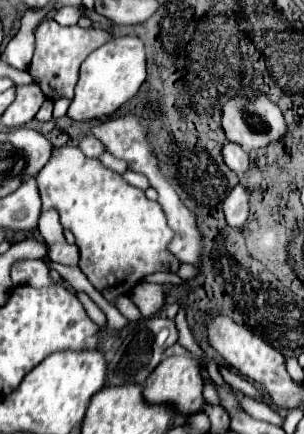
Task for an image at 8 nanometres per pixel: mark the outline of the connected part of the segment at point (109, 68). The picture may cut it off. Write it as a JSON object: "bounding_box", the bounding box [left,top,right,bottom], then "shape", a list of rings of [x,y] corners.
{"bounding_box":[67,35,145,121],"shape":[[[137,35],[115,37],[97,51],[93,51],[81,65],[79,83],[75,87],[75,97],[67,115],[77,121],[87,121],[95,117],[105,117],[117,111],[125,101],[129,101],[143,85],[145,73],[145,45]]]}

